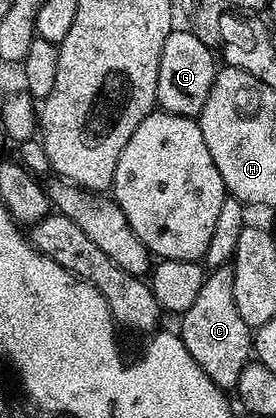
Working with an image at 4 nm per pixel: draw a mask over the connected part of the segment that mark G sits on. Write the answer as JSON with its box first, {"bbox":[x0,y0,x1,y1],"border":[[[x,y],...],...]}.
{"bbox":[157,29,216,117],"border":[[[175,29],[170,32],[168,41],[164,41],[164,49],[160,53],[160,69],[158,70],[157,106],[169,115],[188,115],[196,117],[204,109],[204,101],[208,101],[208,93],[214,84],[216,66],[211,48],[193,30]]]}

